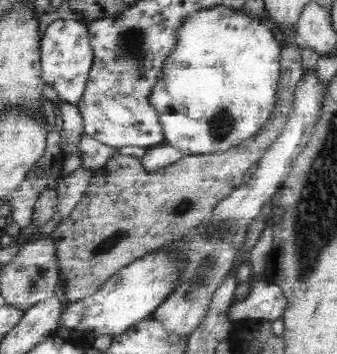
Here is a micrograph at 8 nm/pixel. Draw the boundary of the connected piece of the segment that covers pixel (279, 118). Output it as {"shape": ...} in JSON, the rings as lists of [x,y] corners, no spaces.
{"shape":[[[287,27],[278,35],[281,40],[281,72],[277,102],[270,119],[256,135],[226,152],[180,155],[179,161],[173,165],[152,173],[142,168],[141,159],[115,153],[102,169],[92,173],[90,183],[72,213],[64,217],[49,235],[56,239],[60,266],[58,282],[62,281],[68,304],[97,293],[109,277],[130,262],[191,235],[211,219],[214,205],[243,183],[244,173],[264,157],[282,133],[295,106],[295,89],[303,76],[300,51],[304,45],[294,28]]]}

